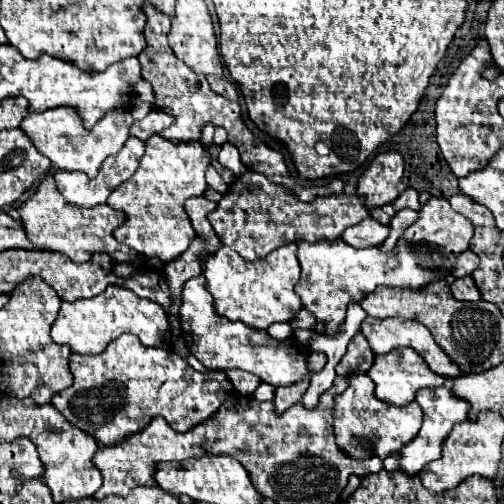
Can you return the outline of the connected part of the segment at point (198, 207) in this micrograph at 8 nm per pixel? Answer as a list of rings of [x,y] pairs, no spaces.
[[[200,195],[200,197],[188,199],[184,207],[186,207],[186,213],[190,215],[190,221],[192,221],[196,235],[202,235],[202,239],[206,239],[210,243],[210,253],[214,253],[222,245],[218,235],[214,235],[214,229],[210,227],[210,221],[208,221],[208,213],[214,211],[216,203],[206,199],[204,195]]]

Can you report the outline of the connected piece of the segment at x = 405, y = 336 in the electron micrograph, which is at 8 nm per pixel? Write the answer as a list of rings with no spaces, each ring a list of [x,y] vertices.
[[[366,317],[362,321],[362,333],[364,337],[368,339],[370,347],[374,353],[388,353],[392,349],[398,349],[398,347],[412,347],[414,351],[418,351],[424,361],[428,363],[428,367],[432,371],[436,371],[438,375],[442,377],[458,377],[458,375],[466,375],[464,371],[458,371],[458,367],[454,367],[454,363],[450,363],[448,355],[434,343],[434,337],[430,335],[430,331],[418,323],[418,321],[412,321],[412,319],[402,319],[402,317],[388,317],[388,319],[376,319],[376,317]]]

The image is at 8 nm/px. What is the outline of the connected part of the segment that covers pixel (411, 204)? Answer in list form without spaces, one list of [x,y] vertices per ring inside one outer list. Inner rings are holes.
[[[406,189],[394,203],[392,203],[394,211],[400,211],[400,209],[414,209],[418,211],[420,209],[420,201],[418,201],[418,193],[414,189]]]

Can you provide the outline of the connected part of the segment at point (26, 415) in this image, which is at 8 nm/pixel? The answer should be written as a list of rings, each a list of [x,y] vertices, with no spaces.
[[[24,399],[24,401],[14,401],[10,407],[12,411],[16,411],[14,417],[16,421],[12,421],[14,429],[18,429],[16,437],[28,437],[38,449],[40,461],[44,465],[42,479],[50,487],[54,503],[58,503],[58,499],[64,501],[64,497],[66,499],[82,499],[82,495],[92,497],[102,487],[102,477],[98,469],[90,463],[94,451],[98,451],[98,443],[94,443],[90,435],[66,423],[64,417],[62,421],[66,429],[60,429],[60,415],[58,409],[54,409],[52,405],[36,405],[32,399]]]

